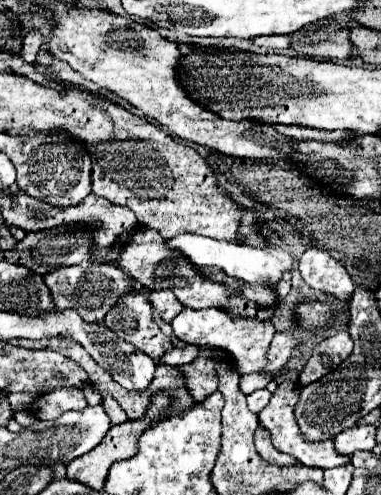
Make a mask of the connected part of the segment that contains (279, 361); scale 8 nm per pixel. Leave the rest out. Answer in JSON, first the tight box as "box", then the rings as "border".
{"box":[264,331,300,373],"border":[[[278,331],[270,343],[268,365],[264,367],[264,371],[266,373],[278,373],[286,365],[286,361],[290,359],[290,353],[294,351],[294,347],[298,343],[300,341],[290,331]]]}

